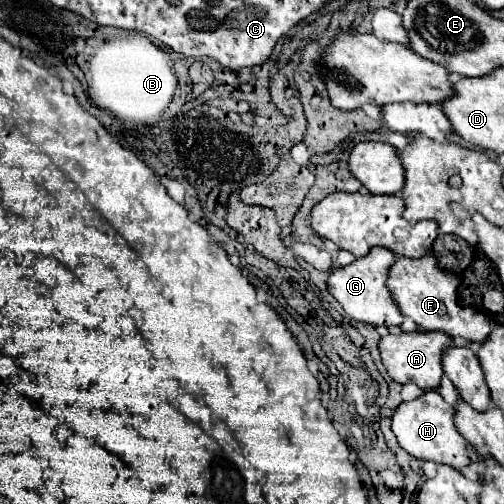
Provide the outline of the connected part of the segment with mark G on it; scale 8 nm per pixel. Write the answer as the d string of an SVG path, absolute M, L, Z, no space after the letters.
M375 247L367 255L355 259L353 263L333 269L327 279L329 293L345 309L345 313L349 317L353 317L355 321L369 323L369 325L383 325L383 327L399 327L403 321L403 315L395 307L395 303L387 291L387 285L385 285L387 269L391 267L391 263L395 263L395 255L389 249Z

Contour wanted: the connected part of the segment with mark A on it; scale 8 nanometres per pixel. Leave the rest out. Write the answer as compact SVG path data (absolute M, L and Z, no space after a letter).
M413 331L413 333L399 333L387 335L379 339L379 353L381 361L395 383L415 383L423 391L437 389L441 383L441 353L451 345L449 335L441 331Z

